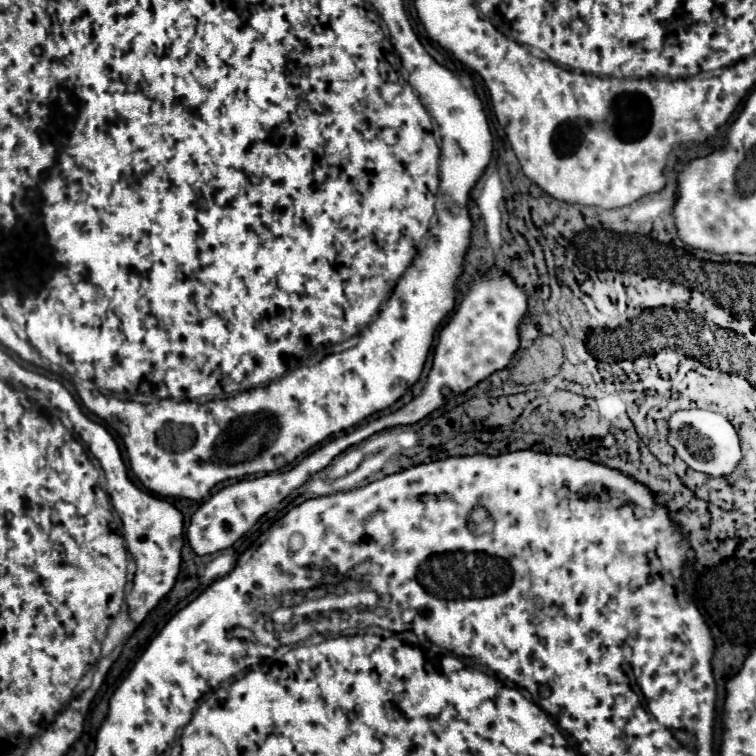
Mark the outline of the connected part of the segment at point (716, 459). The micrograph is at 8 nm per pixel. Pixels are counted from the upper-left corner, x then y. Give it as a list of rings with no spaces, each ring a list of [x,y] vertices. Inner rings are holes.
[[[678,410],[668,418],[668,444],[676,450],[676,454],[692,468],[710,476],[726,476],[730,474],[742,458],[740,438],[734,426],[716,412],[710,410]]]

